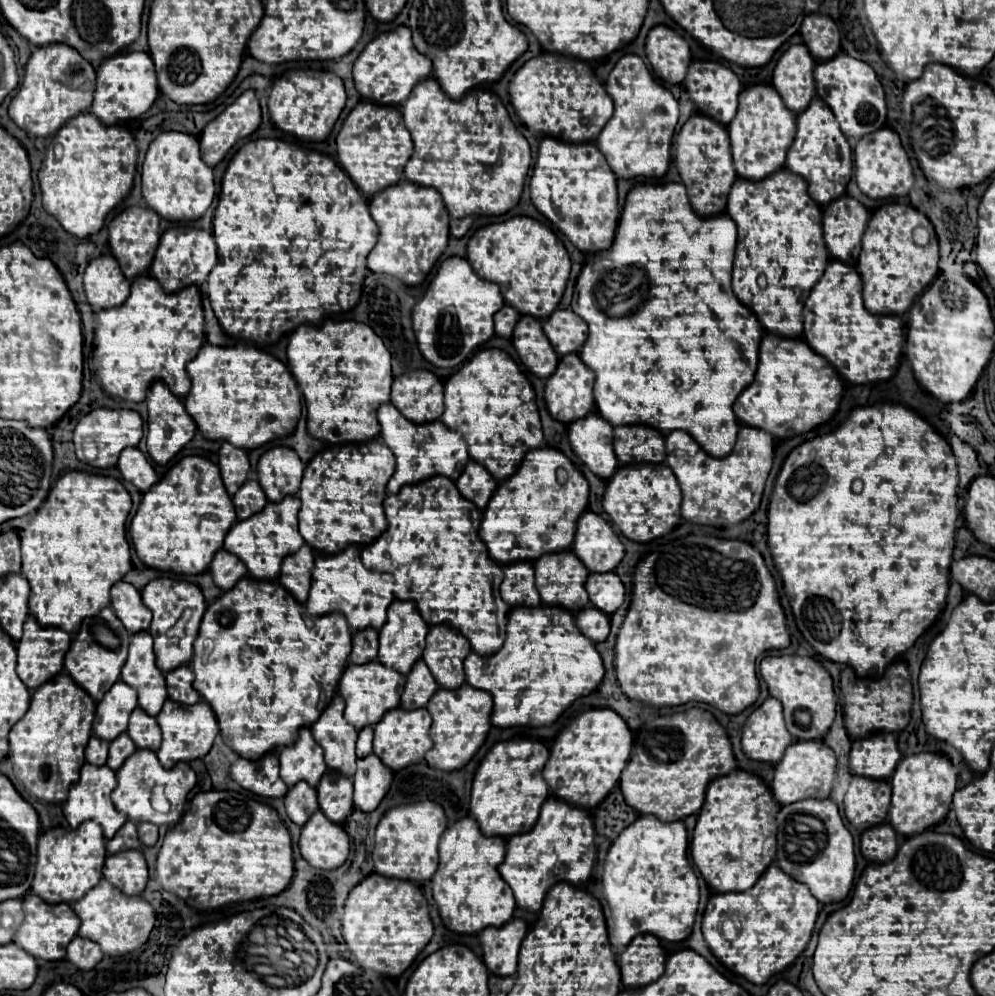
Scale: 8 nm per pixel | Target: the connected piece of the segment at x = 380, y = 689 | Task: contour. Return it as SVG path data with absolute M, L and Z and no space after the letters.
M369 661L363 665L347 665L341 681L339 681L339 693L345 699L345 719L359 731L365 725L375 725L381 721L381 715L385 711L399 707L399 697L404 686L406 676L397 673L395 669L389 669L381 665L379 661Z

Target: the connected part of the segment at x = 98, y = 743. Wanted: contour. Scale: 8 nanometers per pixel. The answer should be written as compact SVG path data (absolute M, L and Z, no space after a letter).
M91 737L89 739L89 745L85 749L85 757L89 763L93 765L105 765L107 761L107 747L109 747L109 741L105 739L99 739L99 737Z

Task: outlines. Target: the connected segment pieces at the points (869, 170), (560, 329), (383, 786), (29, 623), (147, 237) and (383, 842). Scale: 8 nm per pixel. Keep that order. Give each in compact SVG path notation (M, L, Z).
M885 127L881 131L865 135L855 147L855 179L859 189L871 199L905 197L913 187L913 171L905 149L901 147L899 135Z
M557 309L545 319L543 331L559 355L577 353L587 339L587 323L571 309Z
M367 755L357 759L357 773L353 775L355 795L353 801L361 811L373 811L389 791L393 773L381 763L377 755Z
M29 617L23 627L23 637L17 645L17 675L19 675L19 679L29 689L37 689L41 683L47 683L53 675L57 675L57 671L63 669L63 657L65 657L65 651L69 649L69 643L71 643L71 635L67 631L55 629L55 627L41 627L37 623L37 619Z
M127 207L109 223L109 247L117 257L127 279L145 273L151 267L159 243L159 215L149 207Z
M419 801L411 805L399 805L389 809L375 831L375 847L373 847L374 872L385 877L397 877L407 881L425 881L431 879L437 871L439 855L437 845L439 837L447 827L447 817L441 805L433 801Z

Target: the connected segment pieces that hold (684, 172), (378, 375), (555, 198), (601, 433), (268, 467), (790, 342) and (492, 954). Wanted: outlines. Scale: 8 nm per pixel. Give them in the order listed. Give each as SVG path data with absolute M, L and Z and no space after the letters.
M701 113L691 115L675 139L675 165L683 185L687 187L691 207L697 215L703 213L703 217L709 217L709 213L717 215L725 211L729 189L735 181L735 169L731 159L729 133L721 123Z
M323 321L321 325L305 323L291 333L287 359L291 373L305 395L307 405L307 431L317 439L329 443L369 441L379 433L377 407L389 401L391 393L391 355L381 337L365 323L357 321Z
M545 137L529 183L533 205L583 253L609 251L615 239L619 205L617 179L595 143L563 143Z
M591 413L569 425L569 441L575 455L601 479L609 479L617 469L613 453L613 427Z
M273 447L261 455L257 465L259 483L269 501L281 501L299 491L305 463L289 447Z
M767 333L761 341L759 367L753 383L733 403L737 419L761 427L775 437L795 437L831 419L839 407L843 381L831 363L817 355L803 339L789 339Z
M511 919L503 927L487 927L481 931L483 961L493 975L515 975L517 953L525 935L527 923L523 919Z

